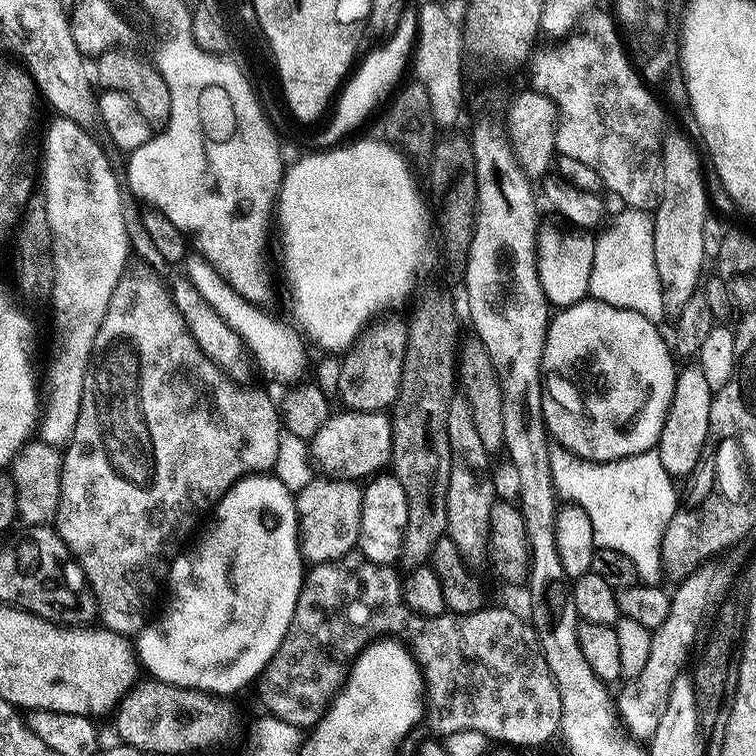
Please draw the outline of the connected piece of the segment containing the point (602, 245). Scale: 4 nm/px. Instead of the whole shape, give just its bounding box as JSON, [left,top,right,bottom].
[588,207,666,322]

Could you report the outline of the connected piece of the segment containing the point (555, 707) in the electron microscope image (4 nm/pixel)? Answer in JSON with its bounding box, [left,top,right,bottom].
[406,606,562,748]

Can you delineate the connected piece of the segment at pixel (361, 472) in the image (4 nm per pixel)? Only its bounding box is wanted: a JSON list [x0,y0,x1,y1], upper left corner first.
[310,410,392,481]

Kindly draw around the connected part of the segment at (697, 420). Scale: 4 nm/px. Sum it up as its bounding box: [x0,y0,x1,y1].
[658,362,713,477]

